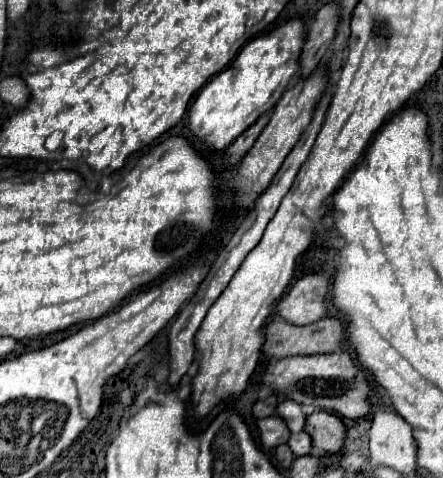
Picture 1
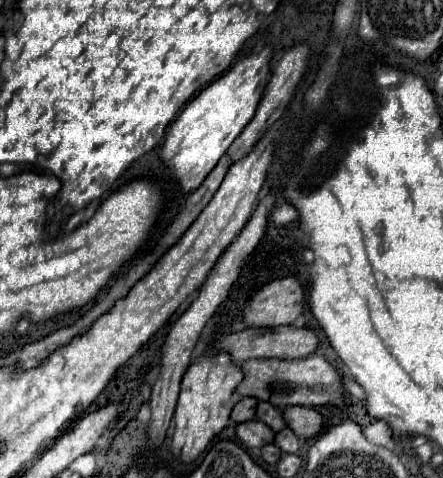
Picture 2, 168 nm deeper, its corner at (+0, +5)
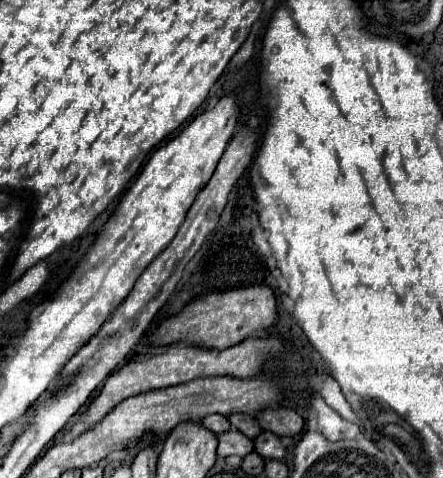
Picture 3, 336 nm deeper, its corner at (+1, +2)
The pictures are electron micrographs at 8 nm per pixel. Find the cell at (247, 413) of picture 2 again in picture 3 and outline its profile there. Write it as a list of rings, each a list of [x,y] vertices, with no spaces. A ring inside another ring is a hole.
[[[211,414],[207,418],[203,418],[205,426],[211,428],[215,434],[223,434],[225,430],[231,430],[231,424],[229,424],[229,418],[227,416],[221,416],[221,414]]]

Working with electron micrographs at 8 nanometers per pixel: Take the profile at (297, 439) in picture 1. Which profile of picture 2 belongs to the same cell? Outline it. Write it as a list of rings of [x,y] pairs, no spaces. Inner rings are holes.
[[[288,427],[276,433],[276,437],[274,437],[274,445],[280,447],[284,453],[296,453],[298,447],[300,447],[296,435],[294,435],[292,429],[288,429]]]

